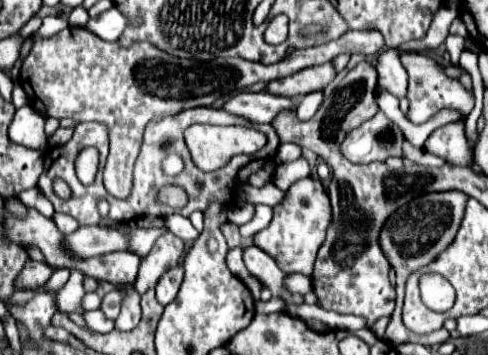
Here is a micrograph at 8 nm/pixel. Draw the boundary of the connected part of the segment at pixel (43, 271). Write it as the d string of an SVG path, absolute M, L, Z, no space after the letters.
M26 261L26 267L22 269L22 279L18 279L18 287L42 287L50 275L52 275L52 267L48 263L34 263L34 261Z

